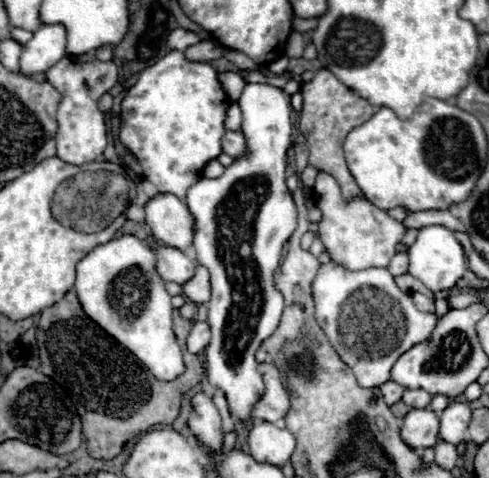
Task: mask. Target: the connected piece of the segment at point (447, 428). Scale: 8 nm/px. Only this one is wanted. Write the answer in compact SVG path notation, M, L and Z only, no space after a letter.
M452 402L440 416L440 438L450 444L460 444L466 440L466 430L470 424L472 410L464 402Z

